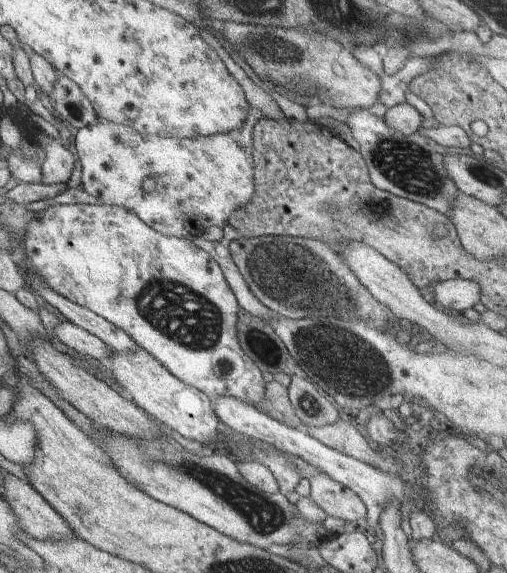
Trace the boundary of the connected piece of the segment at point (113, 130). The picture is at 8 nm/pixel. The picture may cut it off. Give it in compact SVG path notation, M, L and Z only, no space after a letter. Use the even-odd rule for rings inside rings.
M249 108L240 129L226 133L215 133L197 138L142 136L125 125L100 120L91 126L84 126L72 134L72 149L81 162L82 188L101 205L117 205L135 213L146 225L164 235L188 238L200 234L207 226L224 228L230 214L245 206L254 195L253 178L253 130L263 112L259 108ZM152 178L155 182L153 192L143 190L143 182Z

